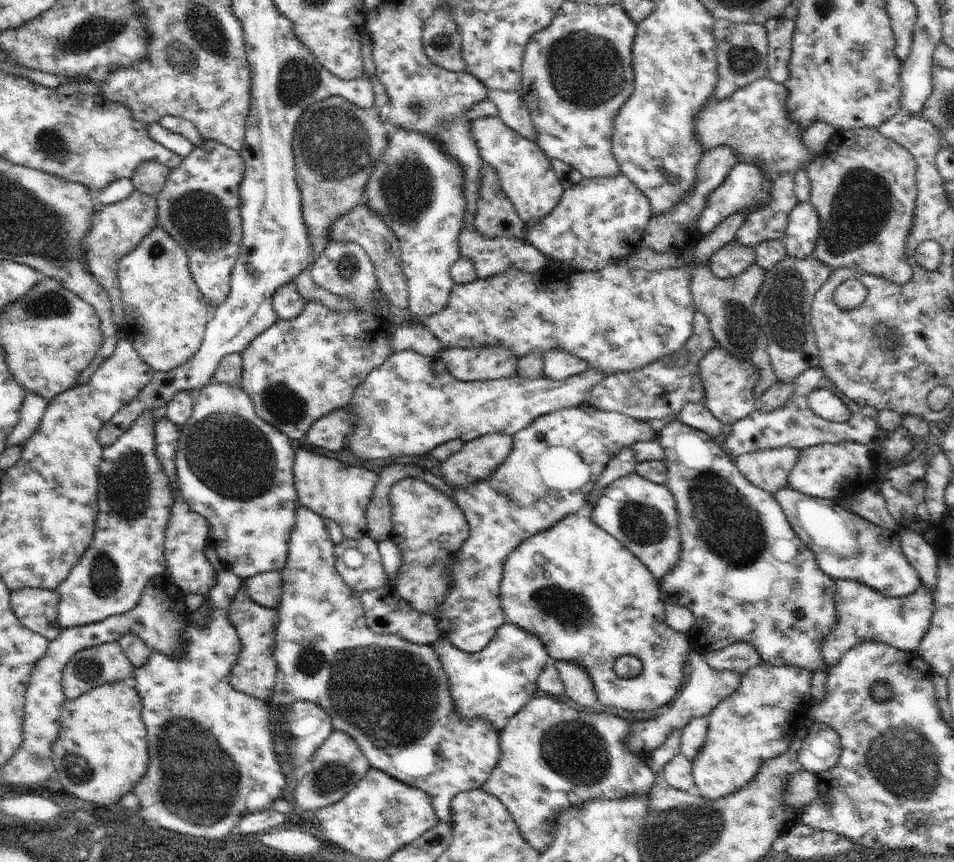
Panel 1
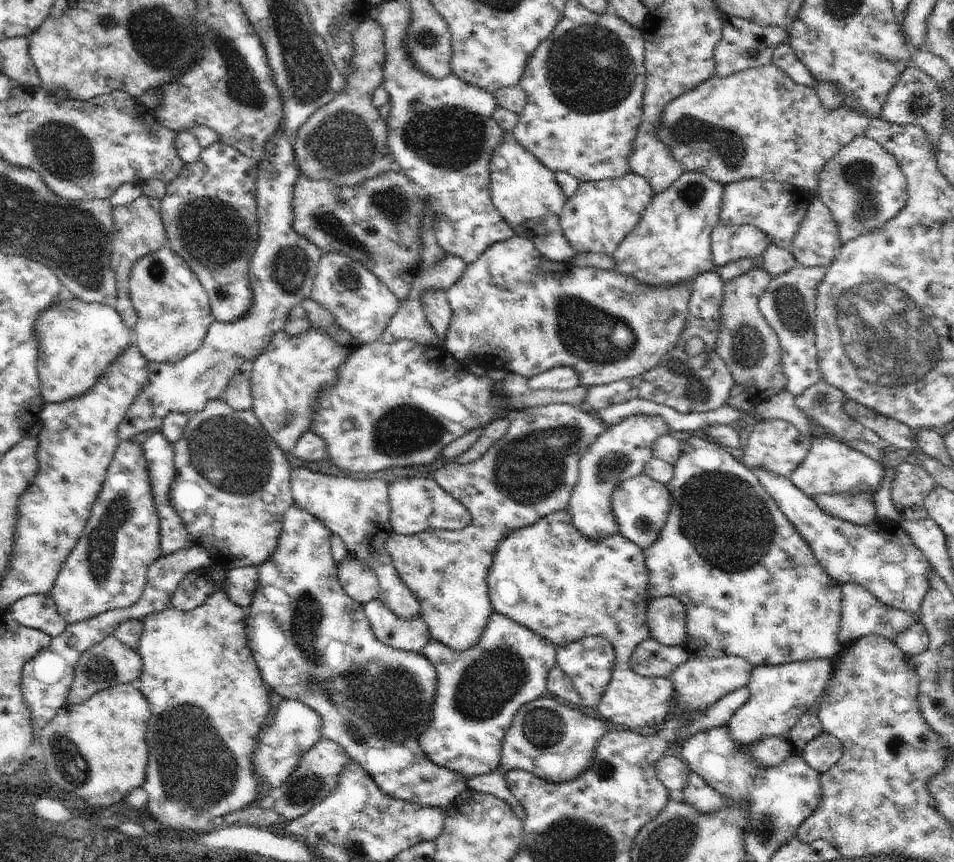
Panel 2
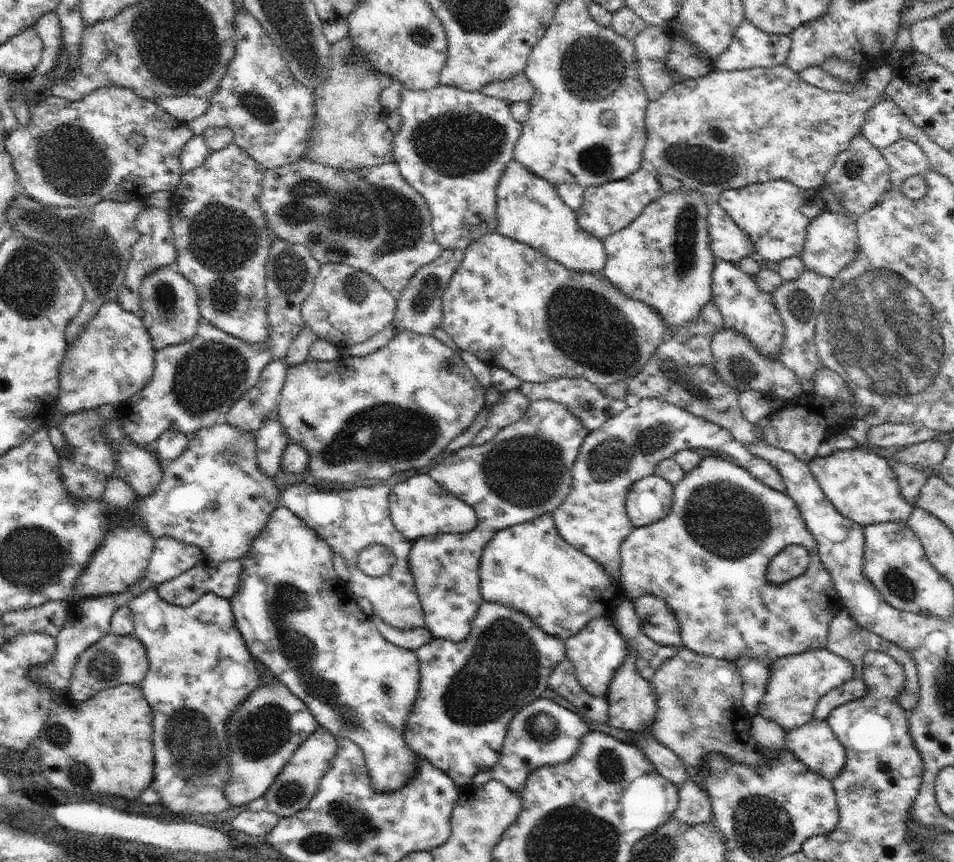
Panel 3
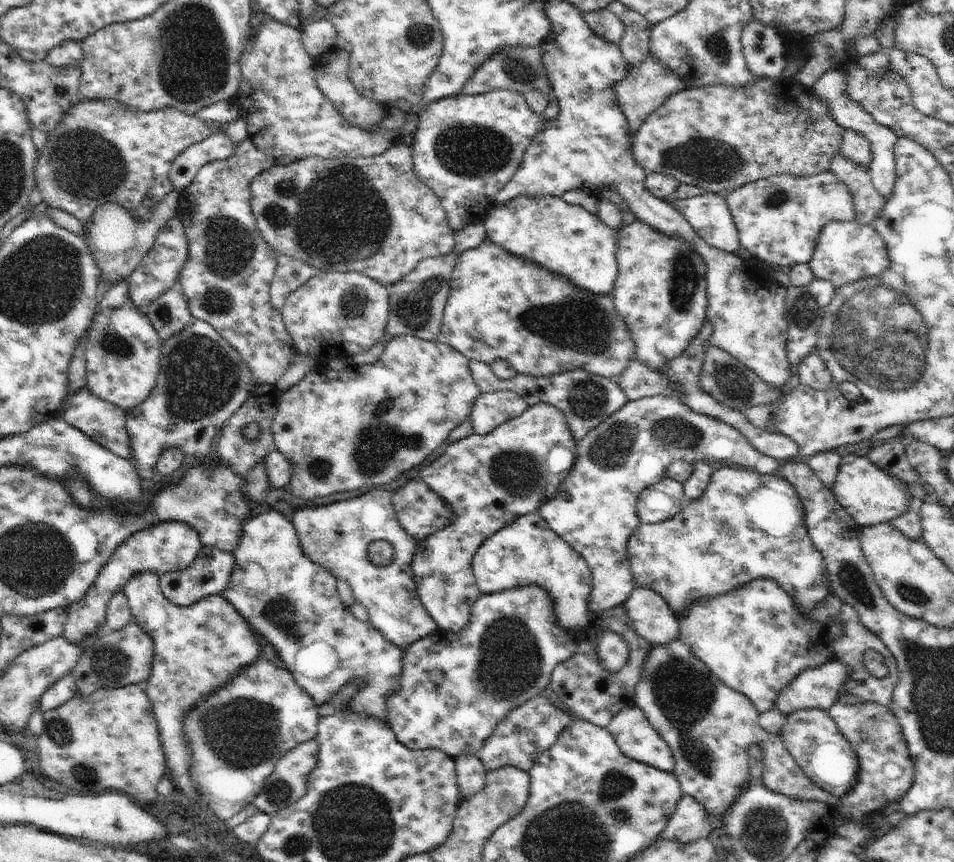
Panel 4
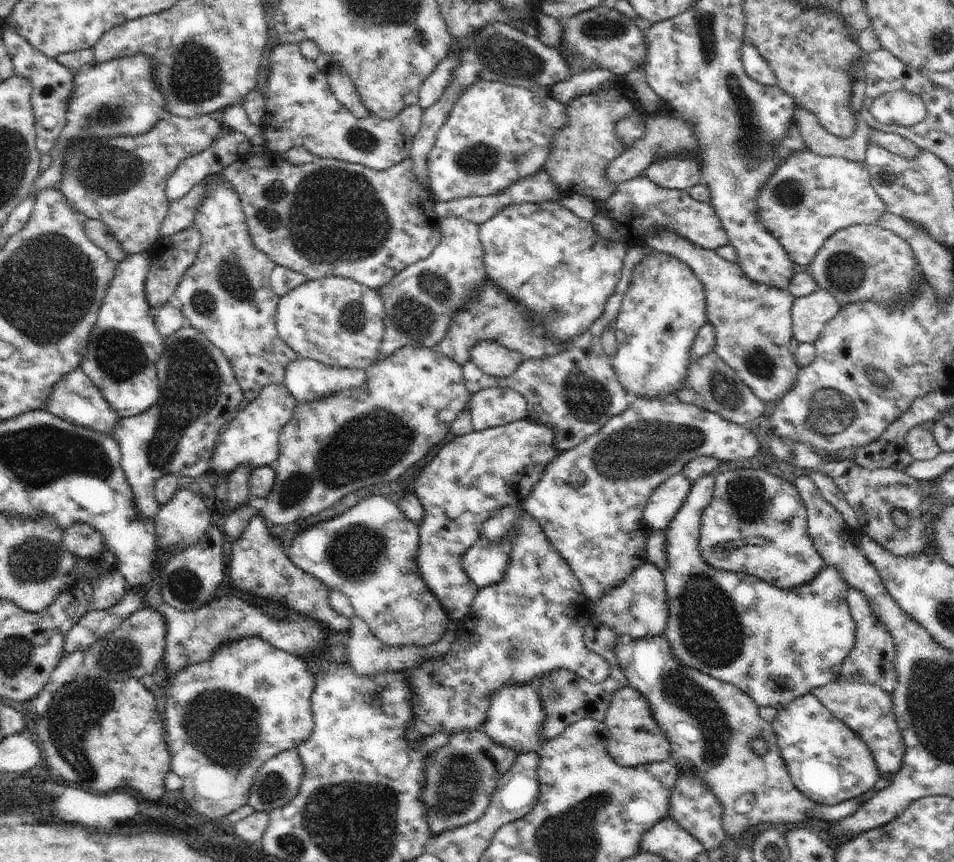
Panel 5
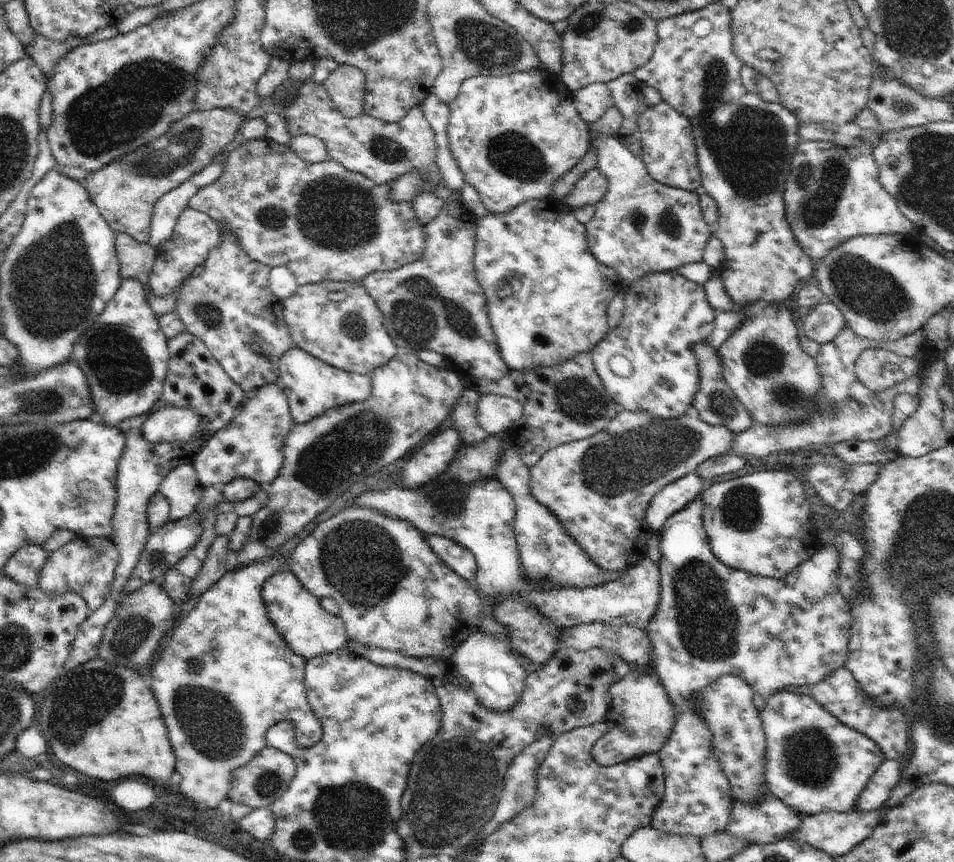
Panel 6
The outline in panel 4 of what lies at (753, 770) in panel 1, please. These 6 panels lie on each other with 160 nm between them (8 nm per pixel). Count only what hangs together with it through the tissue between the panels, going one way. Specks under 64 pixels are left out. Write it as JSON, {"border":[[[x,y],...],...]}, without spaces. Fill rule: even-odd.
{"border":[[[828,659],[817,667],[802,669],[779,693],[773,708],[786,716],[804,709],[822,709],[827,711],[839,697],[844,683],[851,677],[851,670],[840,659]],[[683,795],[677,802],[676,810],[659,838],[683,843],[706,838],[713,831],[715,824],[710,814],[693,796]]]}

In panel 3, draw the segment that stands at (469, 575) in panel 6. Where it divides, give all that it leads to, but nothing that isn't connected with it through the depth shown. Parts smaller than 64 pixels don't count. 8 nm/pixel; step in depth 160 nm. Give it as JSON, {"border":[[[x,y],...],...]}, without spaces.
{"border":[[[552,513],[496,532],[482,552],[478,570],[484,601],[514,608],[534,620],[546,634],[564,641],[594,618],[612,621],[614,610],[628,599],[620,581],[608,578],[600,564],[564,541],[554,526]]]}

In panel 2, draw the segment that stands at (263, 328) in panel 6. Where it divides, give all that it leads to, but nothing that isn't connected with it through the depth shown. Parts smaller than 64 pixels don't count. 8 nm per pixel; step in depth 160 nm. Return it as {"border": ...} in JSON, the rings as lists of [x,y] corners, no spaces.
{"border":[[[218,140],[202,149],[194,162],[183,166],[180,174],[166,185],[166,194],[161,198],[160,214],[167,232],[166,240],[171,249],[190,265],[208,293],[213,317],[223,323],[242,318],[248,312],[249,306],[252,306],[253,294],[247,274],[248,263],[259,237],[256,179],[257,161]]]}

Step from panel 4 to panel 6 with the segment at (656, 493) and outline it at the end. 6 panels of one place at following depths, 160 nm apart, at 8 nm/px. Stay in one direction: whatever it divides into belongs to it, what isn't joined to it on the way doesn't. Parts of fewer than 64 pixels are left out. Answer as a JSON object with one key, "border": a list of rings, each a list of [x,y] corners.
{"border":[[[689,473],[679,480],[664,486],[648,504],[646,522],[650,524],[653,532],[661,532],[664,524],[676,512],[684,510],[690,502],[696,500],[705,491],[706,482],[696,474]]]}

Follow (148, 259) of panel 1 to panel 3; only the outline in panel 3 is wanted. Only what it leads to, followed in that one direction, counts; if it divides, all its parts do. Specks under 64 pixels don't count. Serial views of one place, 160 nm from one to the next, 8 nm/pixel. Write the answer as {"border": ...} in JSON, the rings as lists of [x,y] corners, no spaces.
{"border":[[[174,263],[166,268],[160,268],[144,276],[144,280],[141,281],[139,315],[150,334],[152,348],[156,351],[192,340],[196,336],[198,326],[203,322],[198,310],[196,286],[188,282],[176,267]]]}

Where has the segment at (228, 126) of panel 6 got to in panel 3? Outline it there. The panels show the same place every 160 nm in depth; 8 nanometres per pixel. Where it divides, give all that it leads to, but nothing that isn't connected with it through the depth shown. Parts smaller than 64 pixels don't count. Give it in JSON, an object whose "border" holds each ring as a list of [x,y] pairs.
{"border":[[[118,86],[96,90],[75,102],[52,96],[32,104],[29,111],[30,122],[12,129],[8,140],[4,138],[4,148],[13,155],[12,166],[22,187],[44,208],[91,208],[102,200],[130,203],[144,201],[154,192],[172,192],[184,174],[180,168],[182,148],[196,136],[160,104]]]}

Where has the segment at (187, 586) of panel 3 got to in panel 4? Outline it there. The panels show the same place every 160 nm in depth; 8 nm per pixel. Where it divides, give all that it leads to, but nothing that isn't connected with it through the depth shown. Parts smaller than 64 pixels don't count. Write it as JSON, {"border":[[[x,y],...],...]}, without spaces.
{"border":[[[203,546],[194,562],[186,570],[163,574],[159,578],[159,585],[170,602],[187,607],[207,596],[221,595],[228,586],[234,565],[235,556],[233,553],[225,553],[211,546]]]}

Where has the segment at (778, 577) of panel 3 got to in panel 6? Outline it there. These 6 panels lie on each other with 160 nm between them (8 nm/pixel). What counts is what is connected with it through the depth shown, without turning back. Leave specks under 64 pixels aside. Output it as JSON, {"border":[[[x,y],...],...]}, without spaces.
{"border":[[[702,495],[684,510],[676,512],[660,532],[660,598],[656,614],[646,628],[650,638],[650,658],[657,676],[675,708],[670,738],[657,753],[663,773],[663,793],[650,826],[664,834],[693,835],[698,839],[726,831],[730,822],[731,785],[718,758],[712,754],[712,734],[708,724],[696,714],[696,693],[708,690],[718,678],[733,675],[748,680],[753,693],[768,699],[788,686],[810,687],[826,680],[844,667],[850,644],[852,616],[840,590],[838,546],[822,545],[821,550],[784,578],[752,576],[718,561],[712,553],[703,526]]]}

